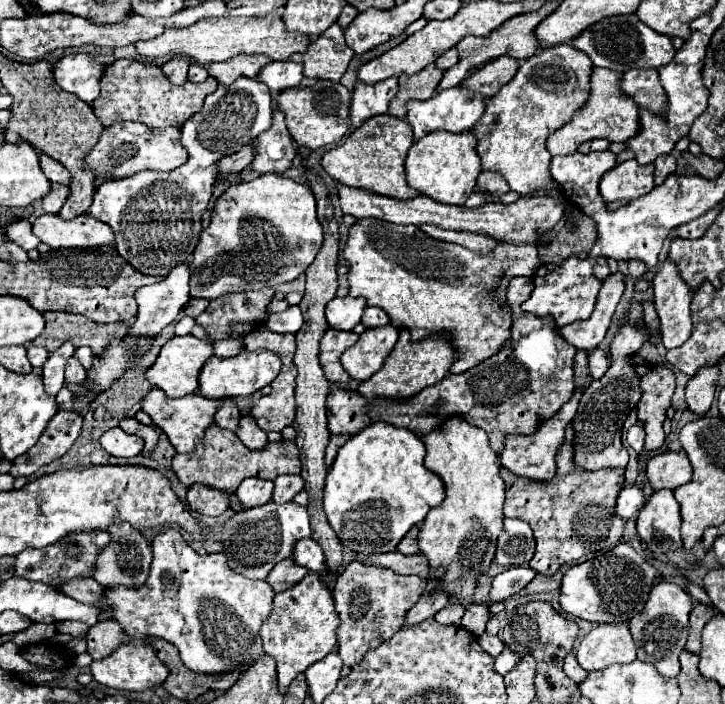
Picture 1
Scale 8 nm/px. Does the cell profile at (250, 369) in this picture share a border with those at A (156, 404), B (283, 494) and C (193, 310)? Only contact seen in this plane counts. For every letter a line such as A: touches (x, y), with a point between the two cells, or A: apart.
A: touches (207, 397)
B: apart
C: apart

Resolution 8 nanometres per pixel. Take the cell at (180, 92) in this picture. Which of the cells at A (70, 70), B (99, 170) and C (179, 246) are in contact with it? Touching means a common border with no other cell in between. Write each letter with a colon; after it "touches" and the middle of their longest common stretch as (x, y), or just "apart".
A: touches (101, 79)
B: touches (144, 123)
C: touches (201, 107)

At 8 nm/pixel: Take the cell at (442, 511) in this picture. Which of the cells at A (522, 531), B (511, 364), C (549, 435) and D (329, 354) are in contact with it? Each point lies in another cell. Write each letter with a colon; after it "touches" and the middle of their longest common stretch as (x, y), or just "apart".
A: touches (497, 537)
B: touches (446, 421)
C: touches (499, 460)
D: apart

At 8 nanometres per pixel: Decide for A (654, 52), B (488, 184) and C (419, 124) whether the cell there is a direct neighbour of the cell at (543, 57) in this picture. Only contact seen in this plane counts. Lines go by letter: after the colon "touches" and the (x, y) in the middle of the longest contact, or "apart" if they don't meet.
A: touches (582, 52)
B: touches (501, 174)
C: touches (481, 115)

